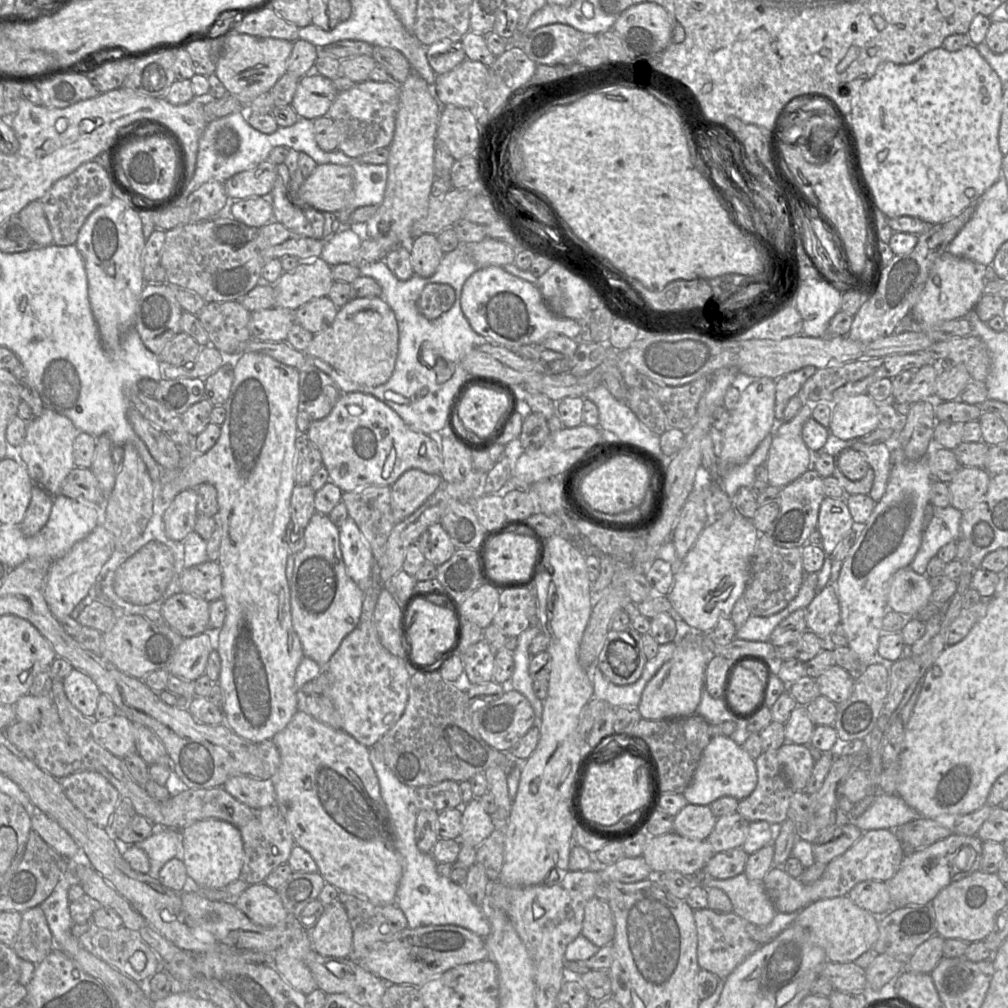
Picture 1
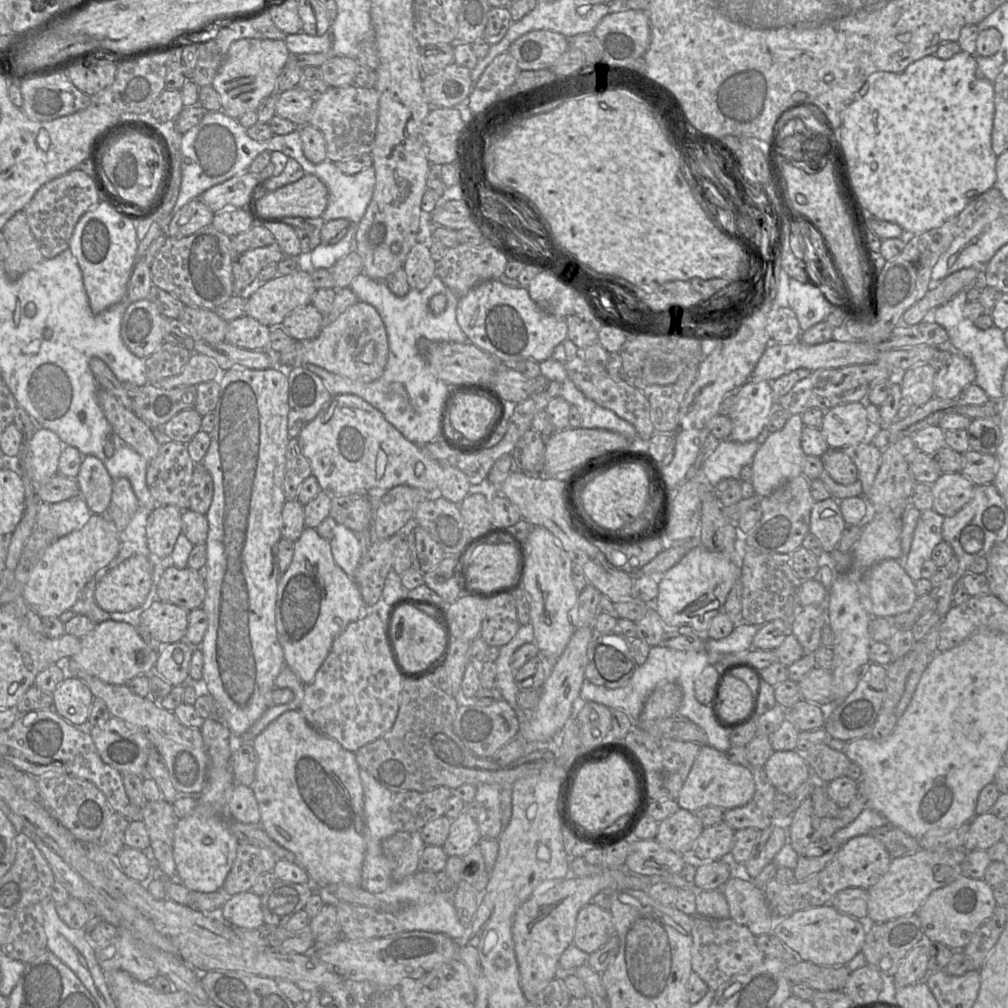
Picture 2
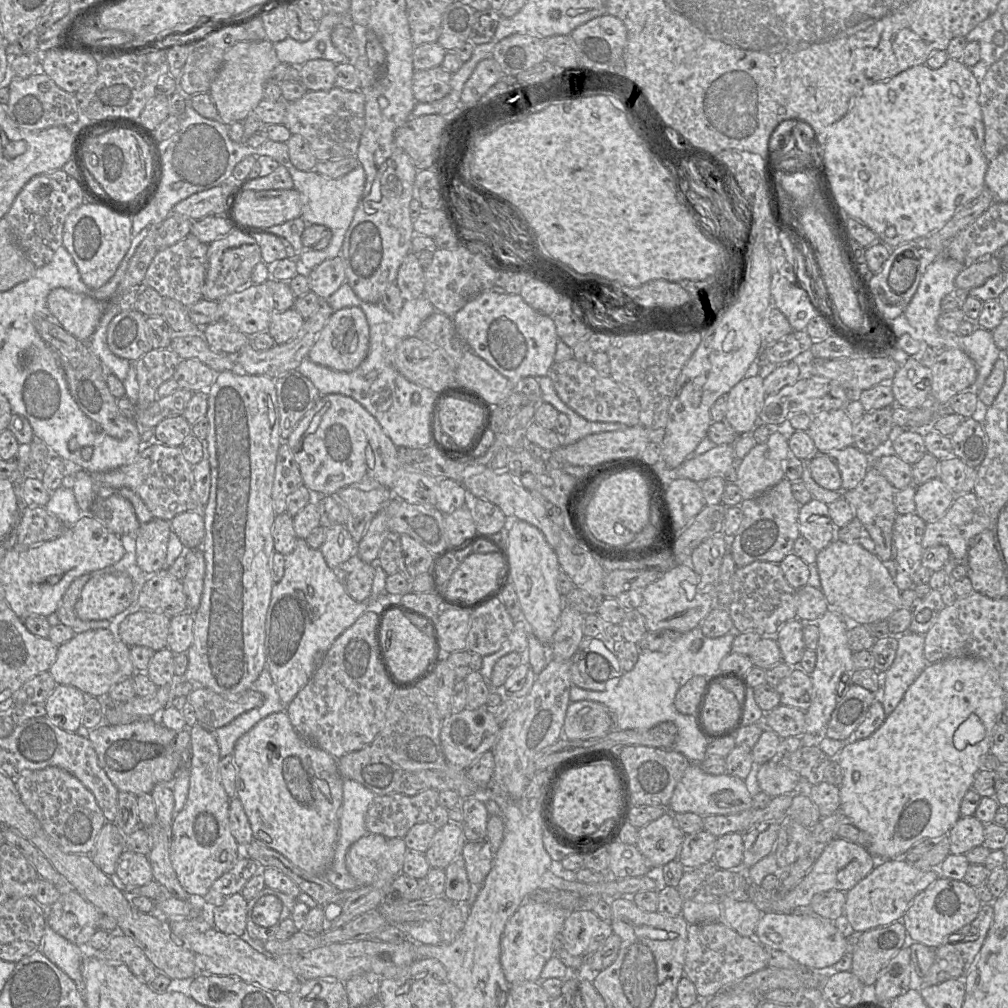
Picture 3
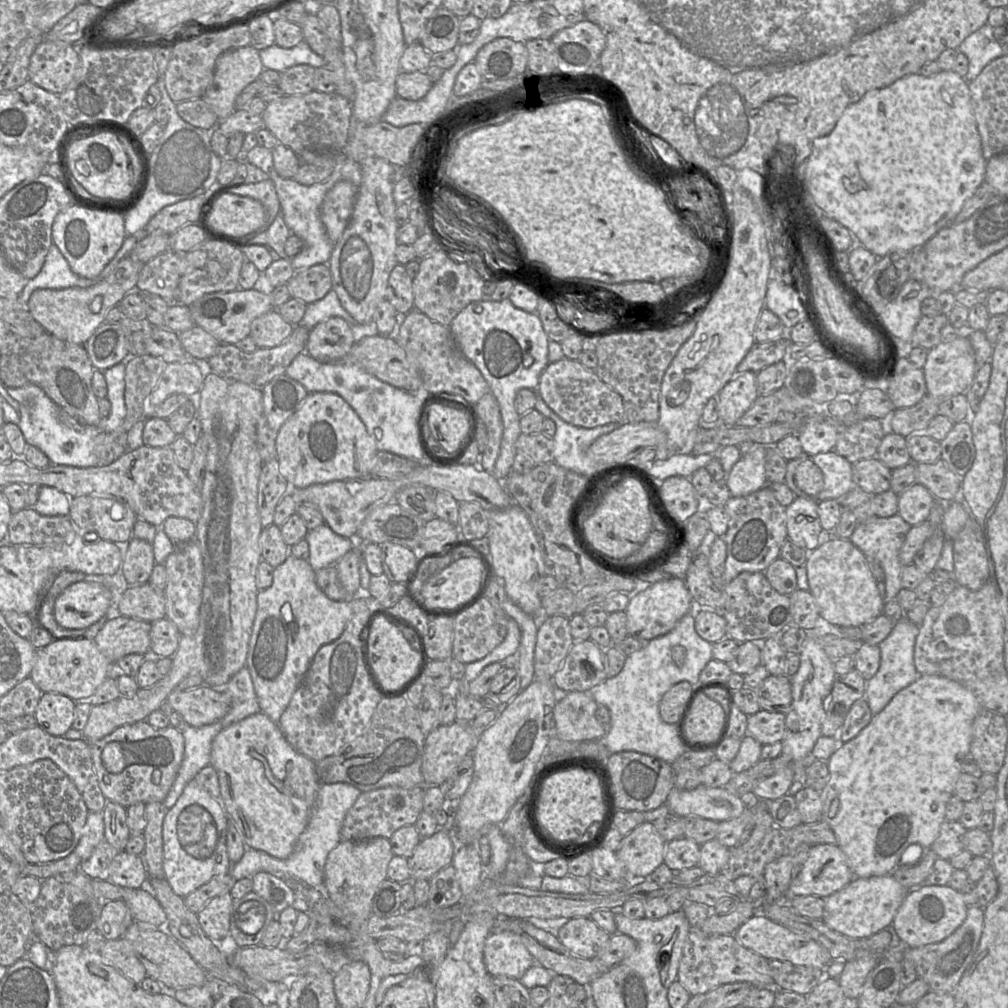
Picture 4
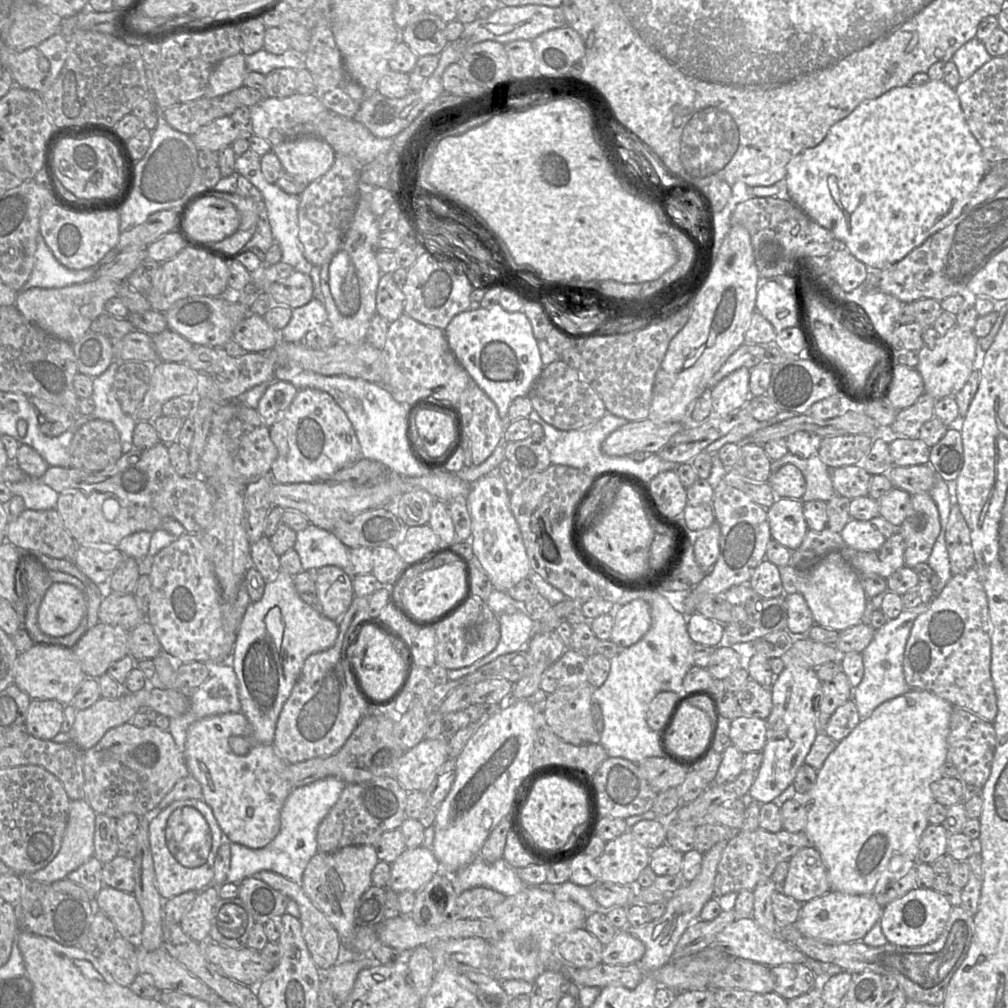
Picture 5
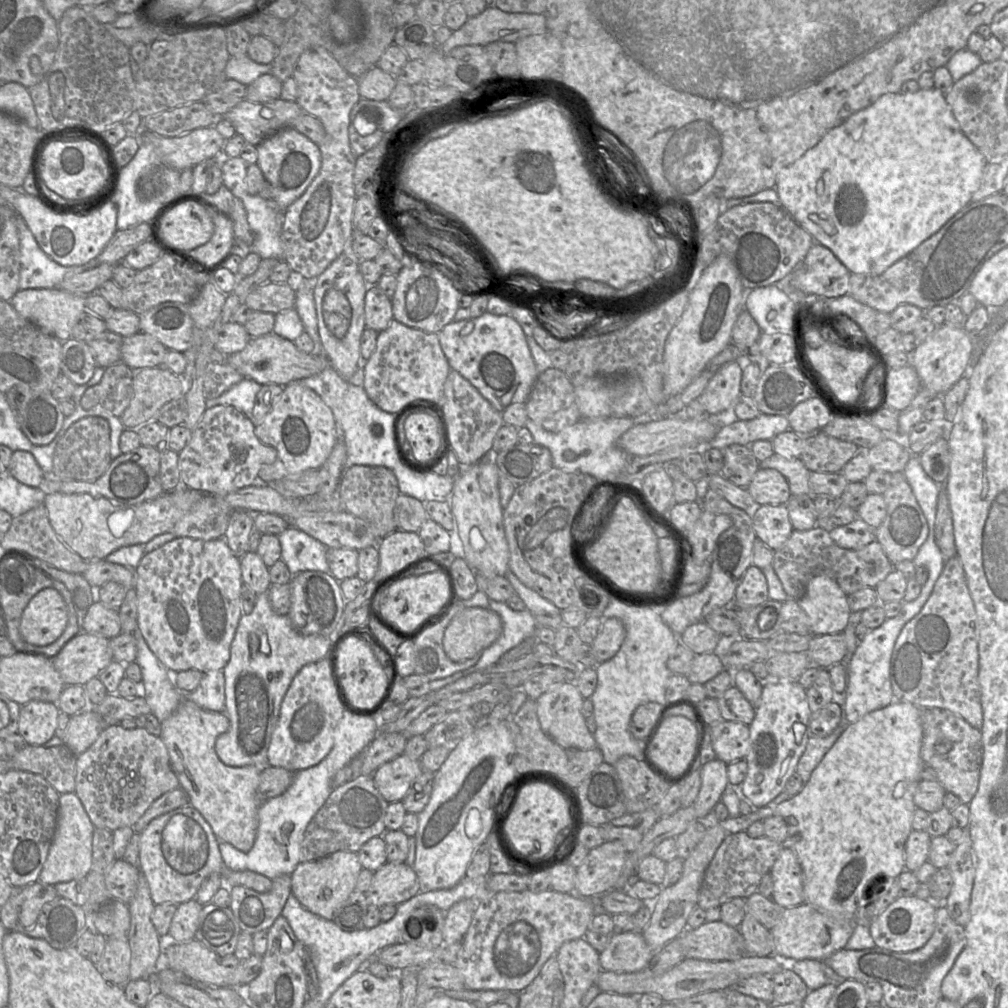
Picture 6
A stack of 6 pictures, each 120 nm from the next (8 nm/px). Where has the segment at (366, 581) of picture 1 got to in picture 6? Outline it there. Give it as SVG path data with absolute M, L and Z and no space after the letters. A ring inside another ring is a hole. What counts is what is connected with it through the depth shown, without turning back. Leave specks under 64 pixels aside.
M289 526L280 533L281 560L292 576L304 571L330 573L326 559L328 547L305 532Z

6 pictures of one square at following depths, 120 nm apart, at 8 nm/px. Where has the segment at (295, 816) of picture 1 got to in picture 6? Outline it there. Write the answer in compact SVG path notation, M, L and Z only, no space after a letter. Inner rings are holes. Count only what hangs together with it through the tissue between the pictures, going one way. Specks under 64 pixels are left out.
M183 700L177 709L161 721L160 738L164 742L171 767L187 794L189 805L200 812L219 841L230 843L248 852L255 841L258 810L262 804L257 797L261 768L253 765L231 767L217 756L215 742L229 728L224 712L203 709L190 700Z

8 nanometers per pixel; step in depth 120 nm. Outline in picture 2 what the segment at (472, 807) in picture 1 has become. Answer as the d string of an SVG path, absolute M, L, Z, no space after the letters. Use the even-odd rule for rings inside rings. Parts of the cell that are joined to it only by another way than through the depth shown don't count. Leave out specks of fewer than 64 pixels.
M461 812L452 820L448 837L442 848L446 855L460 856L466 854L481 839L476 820L468 813Z

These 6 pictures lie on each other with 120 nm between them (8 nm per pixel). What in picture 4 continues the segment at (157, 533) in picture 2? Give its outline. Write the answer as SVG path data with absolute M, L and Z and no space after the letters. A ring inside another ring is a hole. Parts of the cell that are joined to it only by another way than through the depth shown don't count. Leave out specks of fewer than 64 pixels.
M132 537L122 564L123 575L127 583L134 586L148 582L154 565L152 544Z

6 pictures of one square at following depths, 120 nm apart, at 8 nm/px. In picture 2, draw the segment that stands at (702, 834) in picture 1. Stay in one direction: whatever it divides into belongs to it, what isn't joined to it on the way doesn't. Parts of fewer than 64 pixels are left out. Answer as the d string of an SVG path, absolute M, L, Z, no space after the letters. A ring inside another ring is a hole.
M680 808L659 822L655 839L671 851L689 855L694 841L703 830L704 826L693 812Z

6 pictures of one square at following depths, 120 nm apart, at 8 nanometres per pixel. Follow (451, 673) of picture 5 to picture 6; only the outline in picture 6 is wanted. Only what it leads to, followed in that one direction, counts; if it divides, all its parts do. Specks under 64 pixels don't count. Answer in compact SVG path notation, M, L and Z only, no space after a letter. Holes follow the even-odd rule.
M490 600L489 609L501 617L503 630L500 637L482 651L479 661L474 666L454 673L451 676L430 681L430 691L438 690L463 676L497 663L504 653L533 636L536 629L536 621L534 615L528 609L514 611L505 603L495 600Z

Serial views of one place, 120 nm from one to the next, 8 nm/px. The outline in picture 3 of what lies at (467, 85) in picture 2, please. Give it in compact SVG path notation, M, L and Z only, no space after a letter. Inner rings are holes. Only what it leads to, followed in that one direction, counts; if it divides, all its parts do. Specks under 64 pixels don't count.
M441 66L415 71L412 91L416 102L430 103L445 97L450 92L452 75Z

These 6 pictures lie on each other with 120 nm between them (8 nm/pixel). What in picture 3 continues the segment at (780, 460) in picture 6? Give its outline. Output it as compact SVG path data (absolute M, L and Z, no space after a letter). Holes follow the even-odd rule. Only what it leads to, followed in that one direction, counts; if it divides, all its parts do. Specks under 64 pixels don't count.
M851 445L841 450L822 452L830 456L836 463L842 478L841 489L849 491L856 488L871 468L871 458L855 446Z

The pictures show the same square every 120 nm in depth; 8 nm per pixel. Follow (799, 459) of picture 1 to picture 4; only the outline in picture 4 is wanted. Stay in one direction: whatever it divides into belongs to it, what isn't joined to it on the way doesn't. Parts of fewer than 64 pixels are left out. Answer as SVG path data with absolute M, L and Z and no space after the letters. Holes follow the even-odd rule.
M757 445L736 462L726 479L733 497L749 495L768 485L766 453L766 445Z

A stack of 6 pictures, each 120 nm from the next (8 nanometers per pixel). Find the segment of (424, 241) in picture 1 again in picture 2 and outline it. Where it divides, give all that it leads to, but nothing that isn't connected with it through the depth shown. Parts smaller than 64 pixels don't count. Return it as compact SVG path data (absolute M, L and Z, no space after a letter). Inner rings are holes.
M416 243L407 255L403 266L410 288L425 289L435 276L436 264L429 248L423 243Z

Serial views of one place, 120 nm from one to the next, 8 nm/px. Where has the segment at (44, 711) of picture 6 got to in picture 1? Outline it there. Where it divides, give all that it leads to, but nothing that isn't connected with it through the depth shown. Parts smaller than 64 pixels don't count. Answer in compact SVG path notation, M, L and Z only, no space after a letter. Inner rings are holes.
M73 669L63 679L63 687L70 703L84 716L93 718L101 695L95 682L83 672Z

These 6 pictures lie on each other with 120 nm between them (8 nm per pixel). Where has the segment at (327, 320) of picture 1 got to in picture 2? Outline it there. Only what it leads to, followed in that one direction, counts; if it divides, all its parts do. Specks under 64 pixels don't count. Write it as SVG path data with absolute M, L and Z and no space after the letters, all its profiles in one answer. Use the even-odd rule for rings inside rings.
M311 303L290 312L280 327L297 341L314 339L324 327L325 316Z

